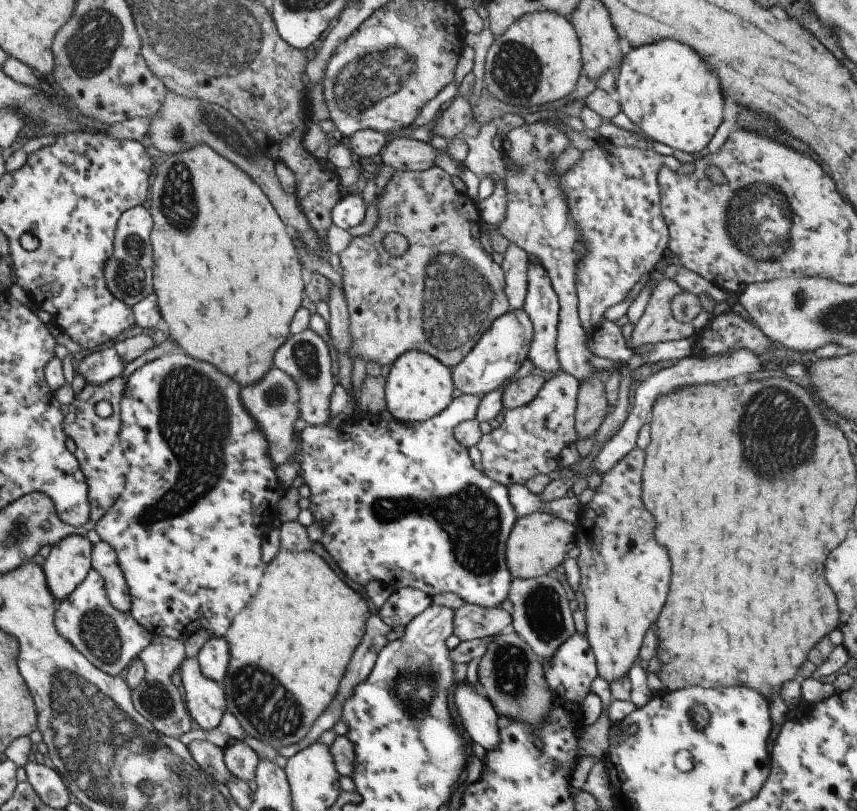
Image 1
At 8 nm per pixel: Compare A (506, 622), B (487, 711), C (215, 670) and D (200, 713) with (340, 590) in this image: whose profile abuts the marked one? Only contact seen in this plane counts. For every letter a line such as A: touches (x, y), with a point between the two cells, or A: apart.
A: apart
B: apart
C: touches (230, 658)
D: touches (225, 697)

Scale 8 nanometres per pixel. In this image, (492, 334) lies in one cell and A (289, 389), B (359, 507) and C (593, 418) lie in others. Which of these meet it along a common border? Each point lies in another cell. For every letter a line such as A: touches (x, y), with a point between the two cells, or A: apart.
A: apart
B: touches (473, 394)
C: apart

